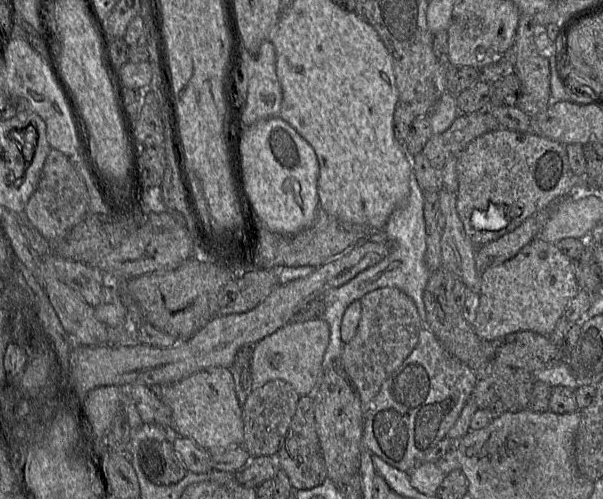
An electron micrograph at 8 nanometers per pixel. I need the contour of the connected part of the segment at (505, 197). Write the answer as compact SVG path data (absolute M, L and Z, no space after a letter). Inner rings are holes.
M499 127L474 139L456 158L456 211L475 247L496 241L514 231L536 212L558 204L559 199L587 192L585 175L576 176L572 172L565 145L534 133L521 133Z

